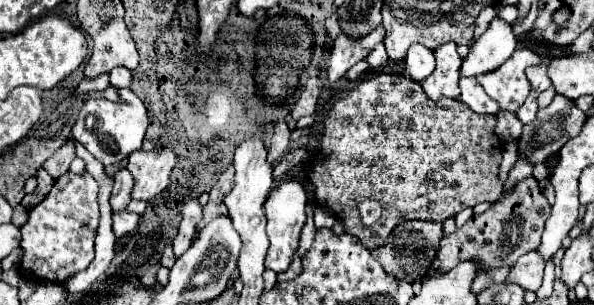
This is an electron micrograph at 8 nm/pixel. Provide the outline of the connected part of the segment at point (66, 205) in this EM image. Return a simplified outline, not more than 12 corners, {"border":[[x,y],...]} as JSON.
{"border":[[67,172],[21,228],[23,278],[93,260],[99,184]]}

